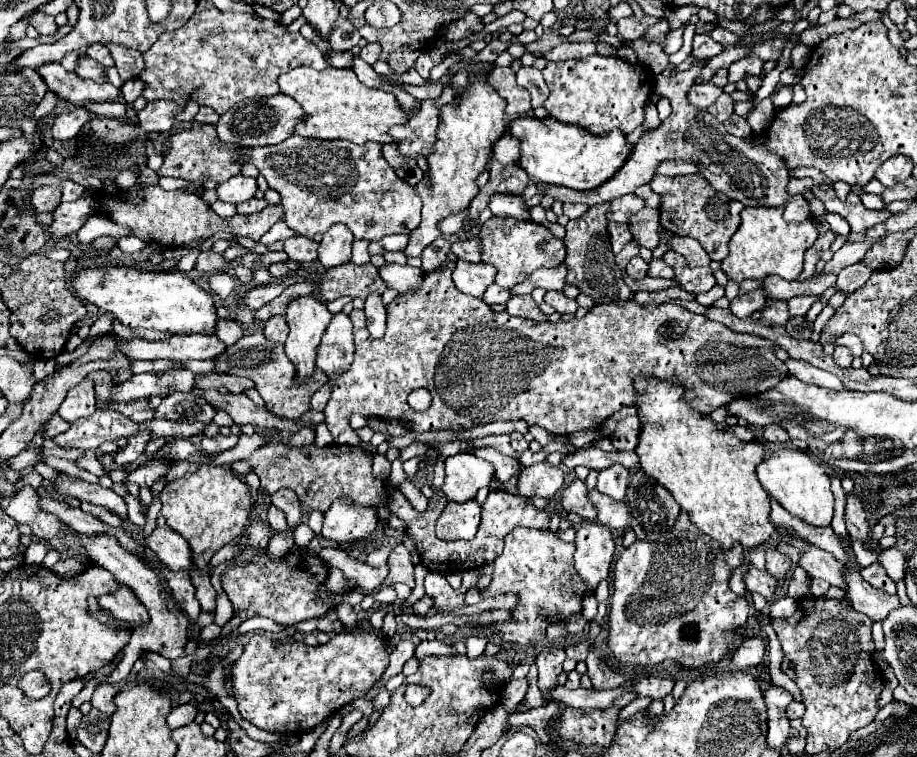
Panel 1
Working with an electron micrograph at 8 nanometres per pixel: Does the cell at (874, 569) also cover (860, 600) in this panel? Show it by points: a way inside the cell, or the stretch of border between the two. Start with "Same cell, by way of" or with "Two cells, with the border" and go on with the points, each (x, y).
Two cells, with the border (860, 572), (861, 576), (867, 582), (869, 582), (871, 586), (874, 586), (876, 589), (884, 590), (884, 593), (896, 595)

